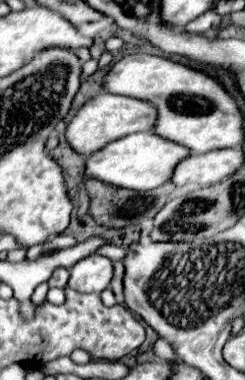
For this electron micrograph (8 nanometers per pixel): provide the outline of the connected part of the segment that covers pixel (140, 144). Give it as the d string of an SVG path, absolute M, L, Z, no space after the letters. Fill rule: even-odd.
M138 132L138 134L124 136L120 140L114 140L102 150L88 156L86 176L98 178L102 182L108 182L120 188L152 190L152 188L158 188L160 184L166 184L172 178L176 164L180 164L180 160L184 160L186 156L190 156L190 150L172 140L164 140L154 132Z

